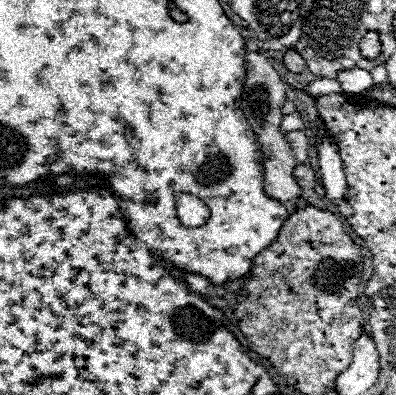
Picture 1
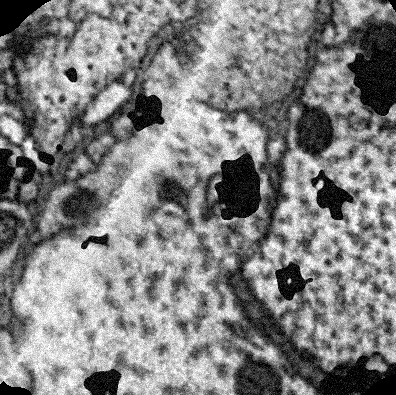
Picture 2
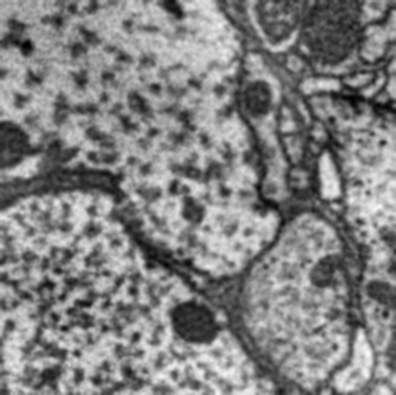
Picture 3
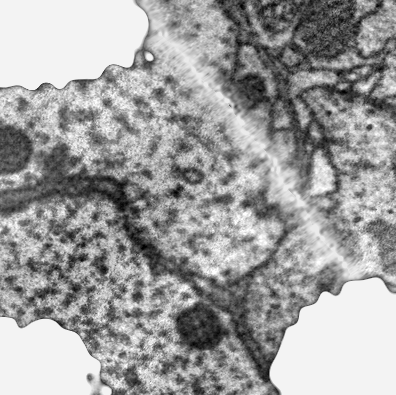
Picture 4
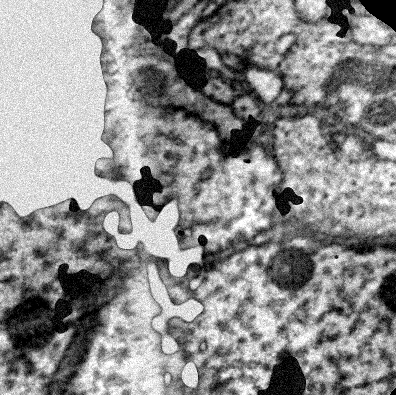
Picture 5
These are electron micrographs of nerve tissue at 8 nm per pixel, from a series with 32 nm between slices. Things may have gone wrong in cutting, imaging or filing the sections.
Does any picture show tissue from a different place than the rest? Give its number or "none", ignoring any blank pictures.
none

